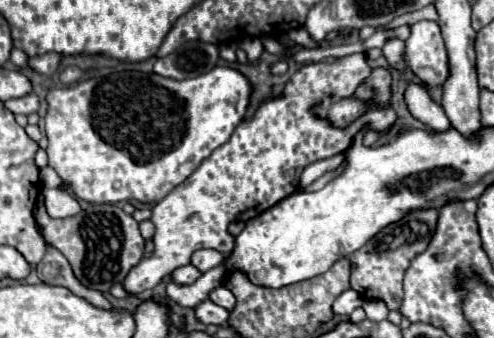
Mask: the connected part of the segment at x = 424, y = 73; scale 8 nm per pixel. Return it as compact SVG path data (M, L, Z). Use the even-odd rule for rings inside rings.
M417 22L405 42L405 54L413 74L429 88L443 86L449 78L449 58L437 22Z

